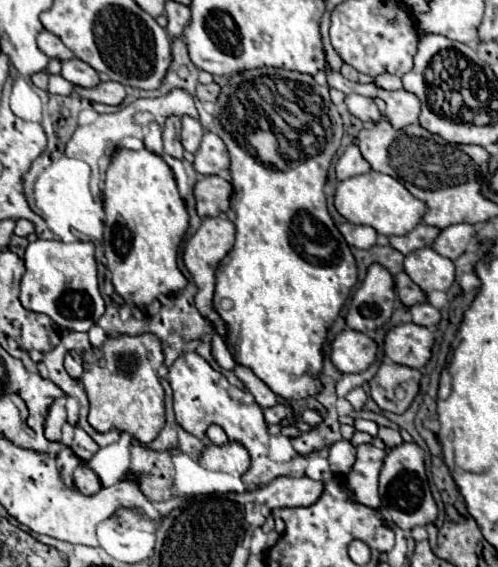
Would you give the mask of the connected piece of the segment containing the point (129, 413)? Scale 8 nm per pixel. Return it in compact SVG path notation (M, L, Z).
M119 335L107 337L101 347L83 353L85 373L81 383L89 397L89 425L99 431L125 431L139 443L151 443L165 425L163 387L159 383L159 367L163 365L163 347L155 335Z

